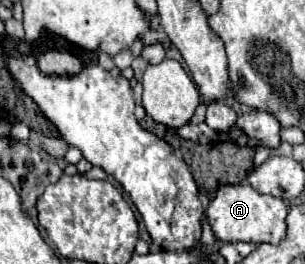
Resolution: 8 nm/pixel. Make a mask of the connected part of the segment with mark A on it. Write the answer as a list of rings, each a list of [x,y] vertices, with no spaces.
[[[249,182],[237,184],[237,186],[219,186],[215,198],[209,202],[207,210],[205,210],[207,222],[211,224],[211,230],[215,234],[217,240],[221,242],[255,242],[255,244],[263,244],[263,242],[279,242],[279,238],[283,238],[287,224],[285,224],[285,216],[287,216],[287,206],[283,204],[281,198],[275,196],[265,196],[259,194]]]

